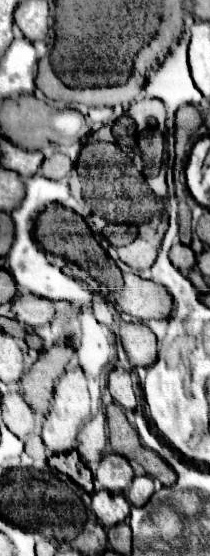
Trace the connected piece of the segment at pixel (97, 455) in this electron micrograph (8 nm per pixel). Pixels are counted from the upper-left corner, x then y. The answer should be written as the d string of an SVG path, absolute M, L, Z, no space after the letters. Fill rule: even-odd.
M102 410L80 430L78 434L78 446L84 462L98 462L106 450L106 416Z

